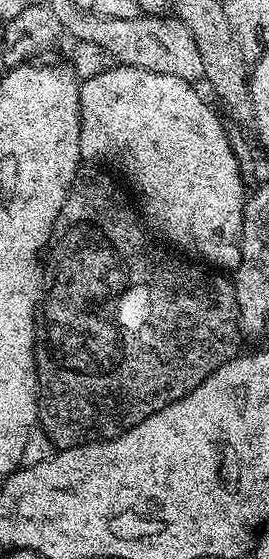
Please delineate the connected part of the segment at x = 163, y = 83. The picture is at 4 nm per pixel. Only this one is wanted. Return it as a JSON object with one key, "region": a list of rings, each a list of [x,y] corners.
{"region":[[[112,65],[110,68],[104,68],[99,74],[91,78],[82,79],[79,87],[79,156],[84,163],[96,164],[101,168],[110,168],[112,171],[119,171],[127,177],[132,188],[139,196],[138,209],[143,209],[142,217],[147,217],[146,225],[152,231],[156,230],[159,234],[164,234],[171,242],[176,242],[183,250],[188,250],[191,254],[197,254],[209,262],[208,265],[217,264],[234,270],[239,266],[242,260],[241,256],[241,236],[243,235],[243,204],[245,201],[245,190],[243,194],[244,175],[239,169],[239,157],[235,154],[233,138],[227,135],[227,130],[223,127],[221,119],[215,115],[215,110],[195,91],[196,87],[190,82],[181,80],[177,76],[165,76],[161,72],[149,72],[141,68],[132,66]]]}

